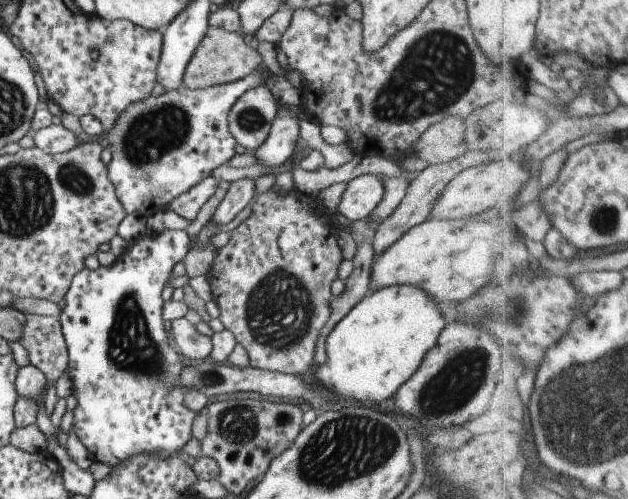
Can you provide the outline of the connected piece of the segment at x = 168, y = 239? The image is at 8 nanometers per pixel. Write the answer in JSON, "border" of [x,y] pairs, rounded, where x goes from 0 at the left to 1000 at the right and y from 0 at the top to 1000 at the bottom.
{"border":[[[258,459],[256,463],[220,473],[213,481],[205,483],[205,491],[197,505],[172,533],[158,533],[153,539],[131,537],[118,557],[115,569],[108,577],[102,601],[105,609],[99,617],[99,627],[92,637],[96,657],[99,657],[99,673],[102,673],[102,689],[105,689],[105,705],[108,705],[108,733],[115,762],[115,812],[118,816],[118,838],[115,838],[115,862],[121,870],[121,878],[134,890],[140,902],[140,914],[153,928],[166,928],[175,938],[204,926],[213,914],[239,914],[248,910],[258,922],[291,906],[290,898],[299,890],[299,882],[306,878],[306,850],[312,842],[312,826],[306,826],[296,810],[293,810],[293,782],[283,774],[287,762],[287,745],[293,737],[290,717],[285,703],[271,689],[268,669],[264,669],[264,647],[258,641],[258,579],[266,569],[271,555],[271,543],[277,529],[293,521],[303,499],[303,473],[299,465],[291,461]]]}

